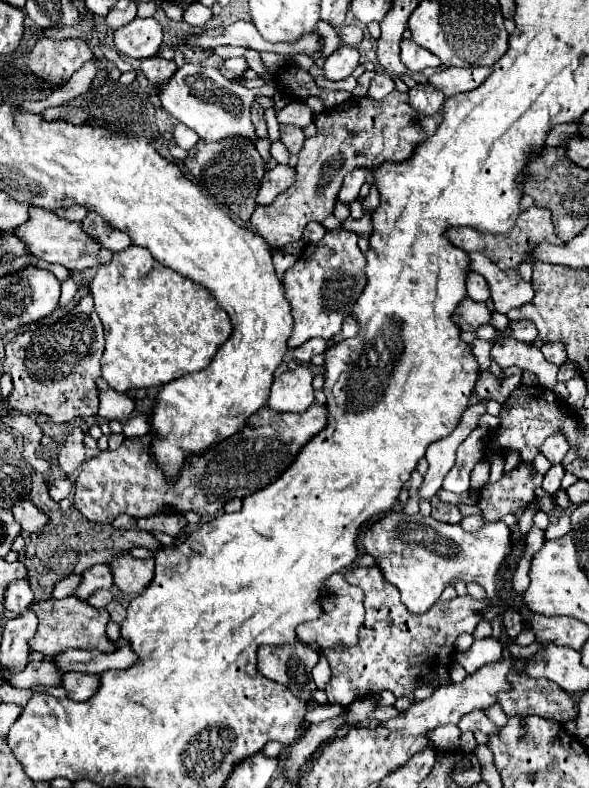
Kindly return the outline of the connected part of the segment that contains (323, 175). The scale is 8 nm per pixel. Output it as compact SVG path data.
M392 91L380 101L370 97L350 97L350 101L324 109L316 117L318 133L304 141L298 153L296 181L284 193L280 193L272 205L256 207L252 213L252 229L270 245L270 249L284 247L302 239L304 227L310 221L324 221L336 205L338 191L344 175L356 167L376 169L382 163L400 163L412 157L414 149L424 143L442 123L442 111L434 115L422 115L408 103L408 95Z

